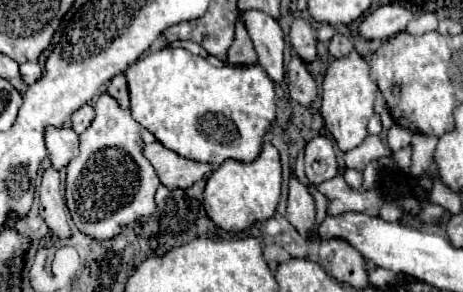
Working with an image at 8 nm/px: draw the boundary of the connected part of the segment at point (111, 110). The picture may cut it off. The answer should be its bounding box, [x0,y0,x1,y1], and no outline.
[67,93,159,241]

